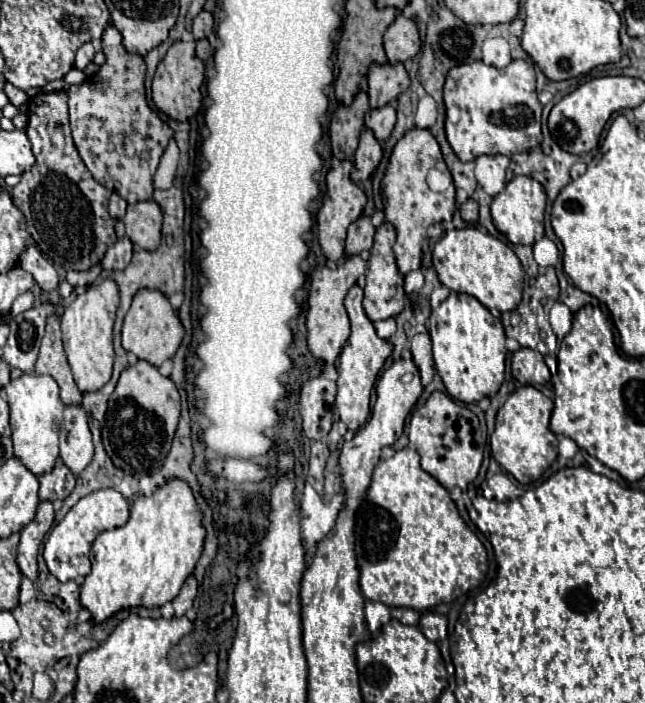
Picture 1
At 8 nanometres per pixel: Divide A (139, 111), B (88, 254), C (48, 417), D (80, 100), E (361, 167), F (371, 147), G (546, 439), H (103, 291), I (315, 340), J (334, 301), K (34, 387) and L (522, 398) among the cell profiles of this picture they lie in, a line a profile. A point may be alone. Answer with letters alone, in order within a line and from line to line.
A D
B
C K
E F
G L
H
I J

